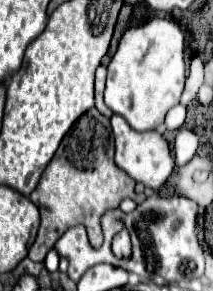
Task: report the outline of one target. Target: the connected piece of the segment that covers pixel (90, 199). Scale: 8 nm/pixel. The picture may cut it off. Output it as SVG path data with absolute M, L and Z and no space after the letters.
M97 108L87 110L67 132L63 142L59 144L57 154L45 168L37 188L29 198L41 210L41 226L35 244L29 250L29 258L35 262L43 262L47 252L55 246L55 242L69 230L71 226L83 224L87 228L88 238L94 248L103 244L103 233L99 226L99 218L105 210L117 208L123 198L131 198L137 204L145 198L135 194L135 182L113 162L113 134L109 118L105 118Z

